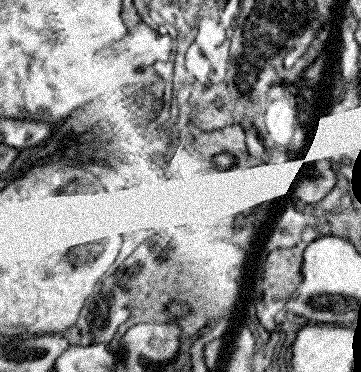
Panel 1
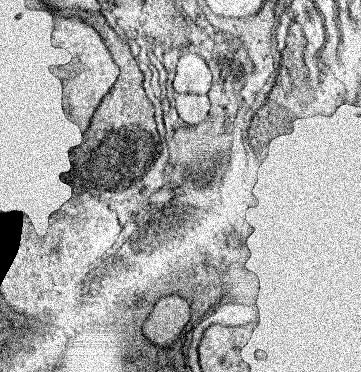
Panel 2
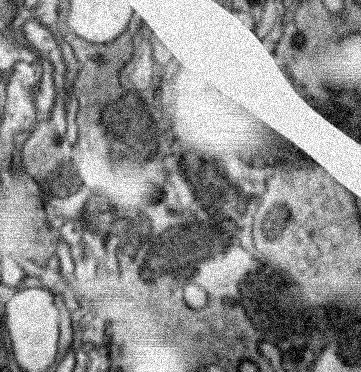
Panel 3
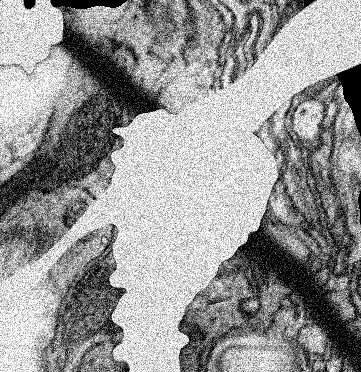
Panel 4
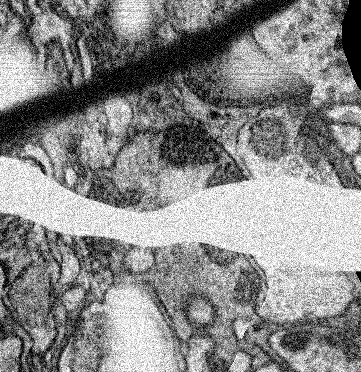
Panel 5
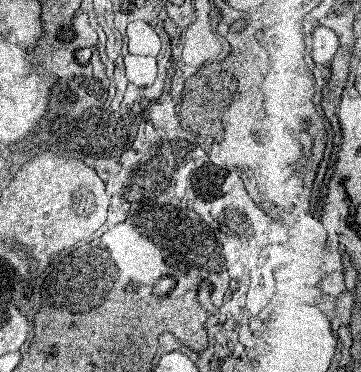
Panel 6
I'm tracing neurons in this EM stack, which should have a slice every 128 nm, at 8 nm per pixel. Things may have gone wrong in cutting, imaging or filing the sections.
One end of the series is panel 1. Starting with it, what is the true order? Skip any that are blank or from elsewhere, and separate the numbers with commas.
1, 5, 2, 4, 6, 3

